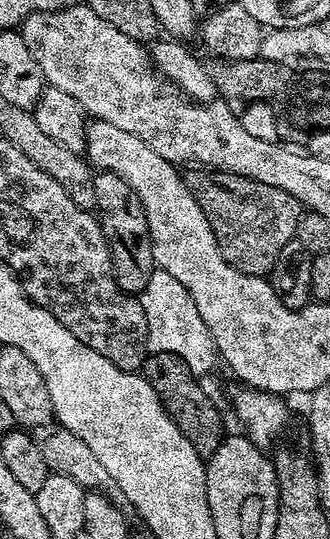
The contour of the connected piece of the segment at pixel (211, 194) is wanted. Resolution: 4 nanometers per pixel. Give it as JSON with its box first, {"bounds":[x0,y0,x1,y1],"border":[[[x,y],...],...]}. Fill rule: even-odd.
{"bounds":[188,171,304,277],"border":[[[217,171],[191,173],[194,174],[188,177],[188,184],[191,191],[194,192],[196,203],[200,203],[200,211],[204,211],[204,215],[216,235],[216,243],[220,247],[224,259],[242,273],[253,277],[266,277],[277,263],[280,251],[284,251],[288,242],[295,240],[298,221],[304,212],[303,206],[299,205],[295,197],[288,195],[288,191],[284,191],[280,187],[268,187],[264,183],[241,177],[235,173]]]}

